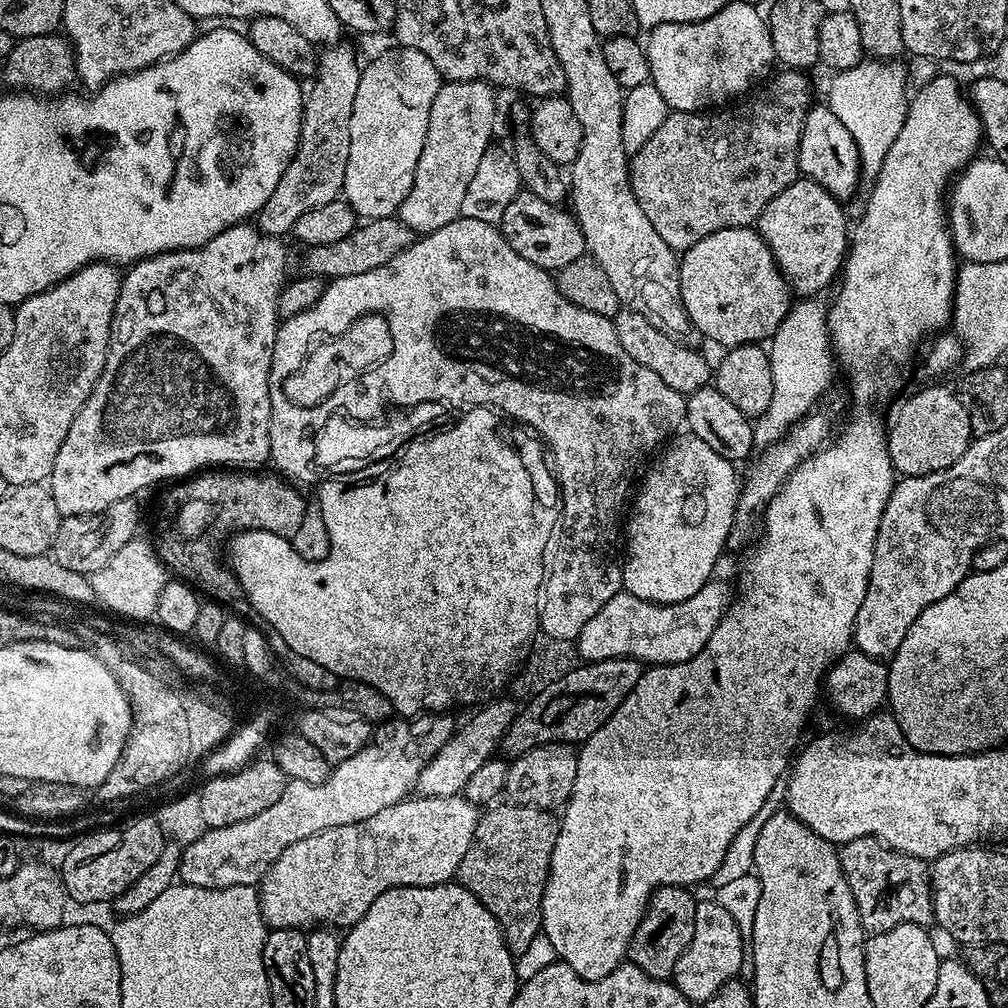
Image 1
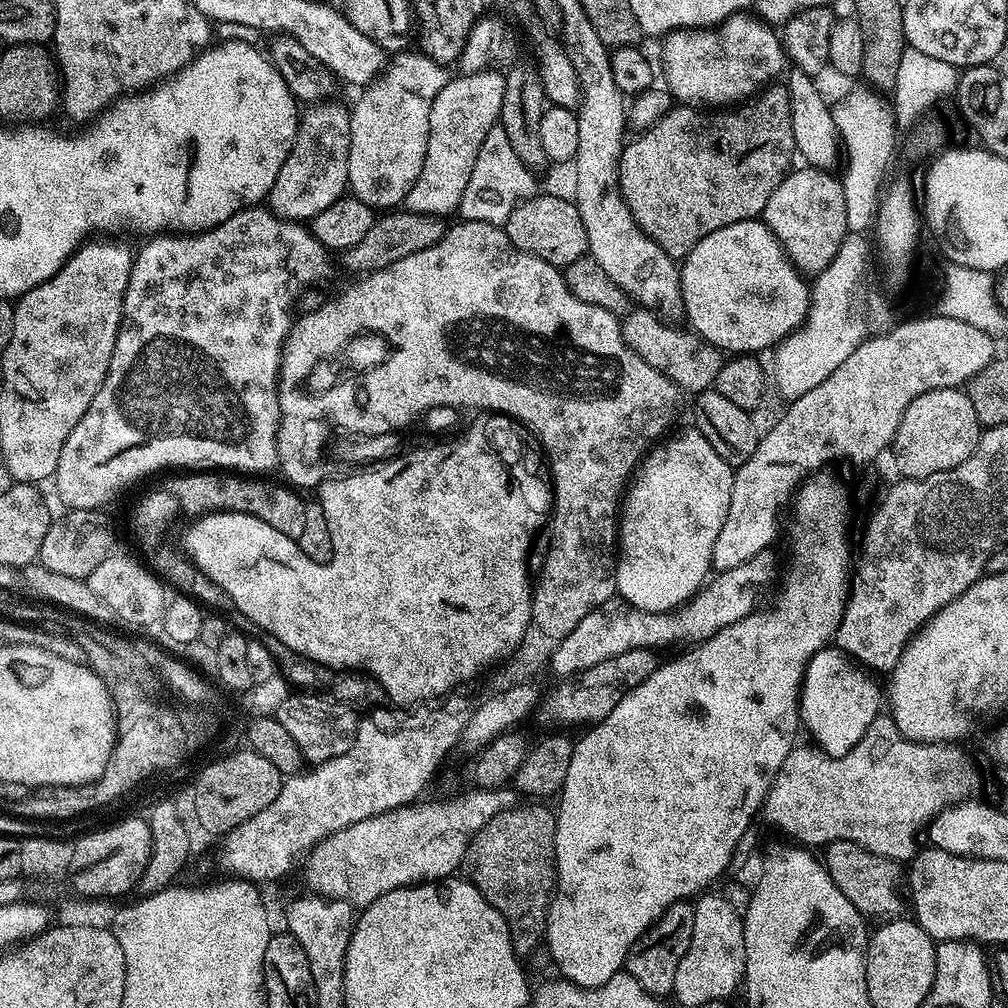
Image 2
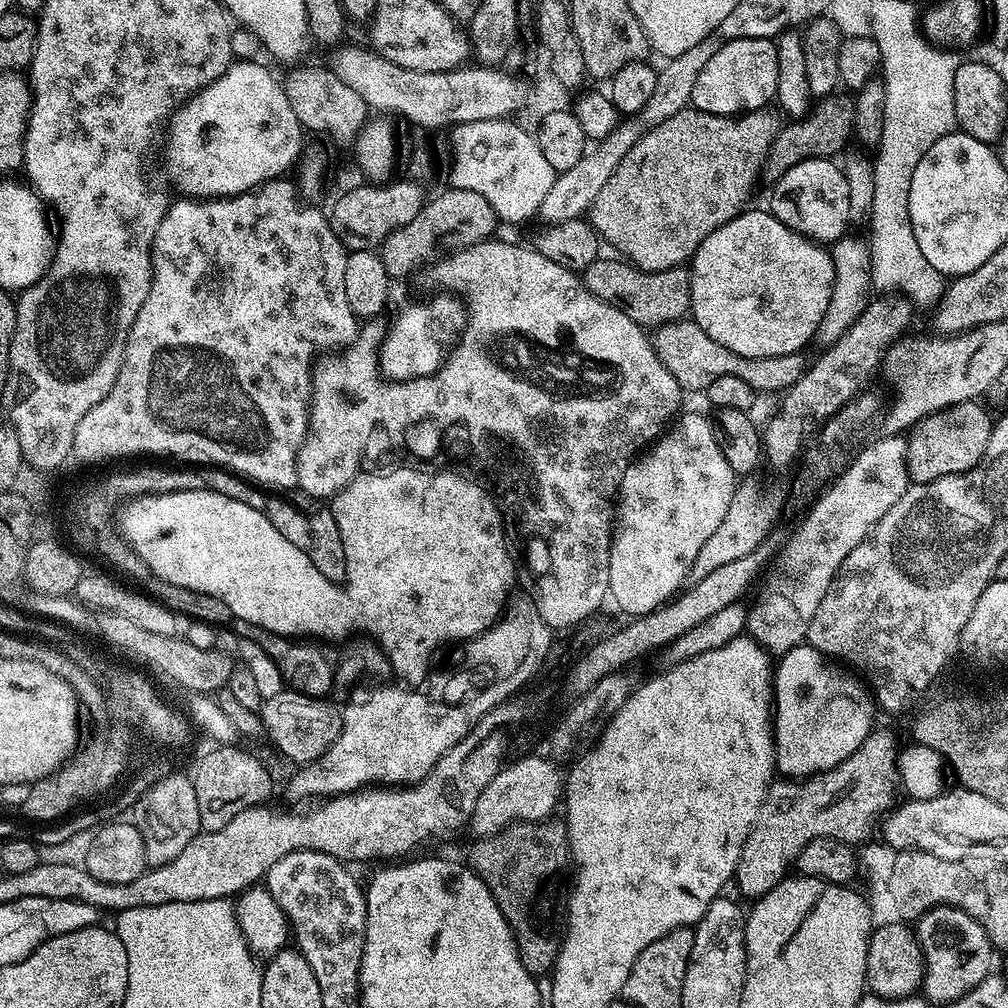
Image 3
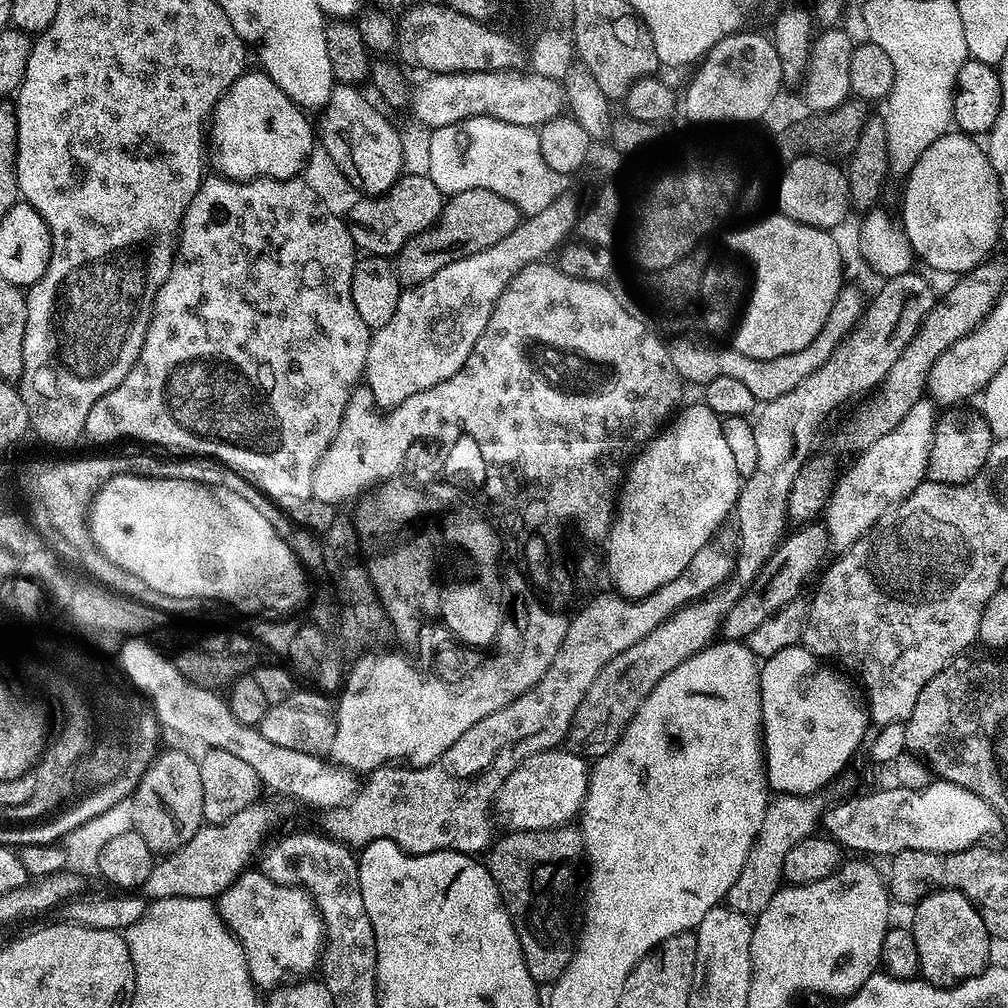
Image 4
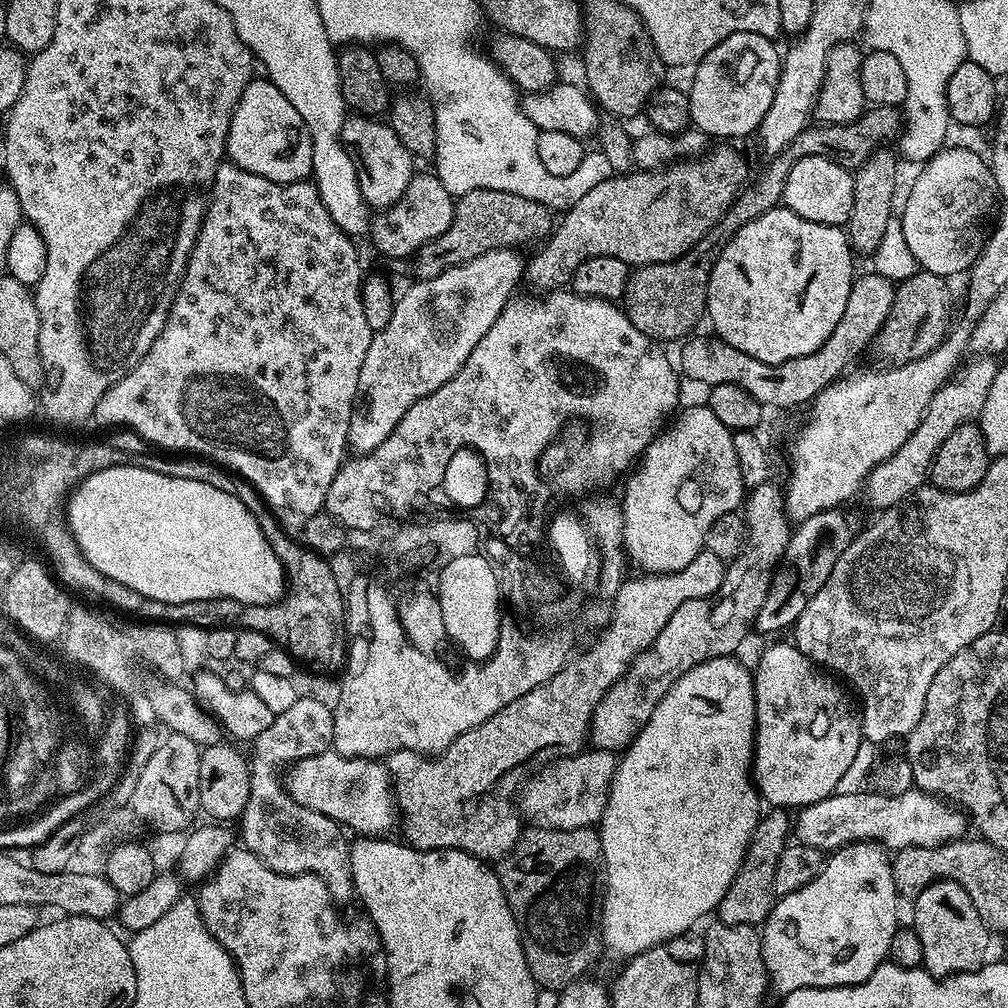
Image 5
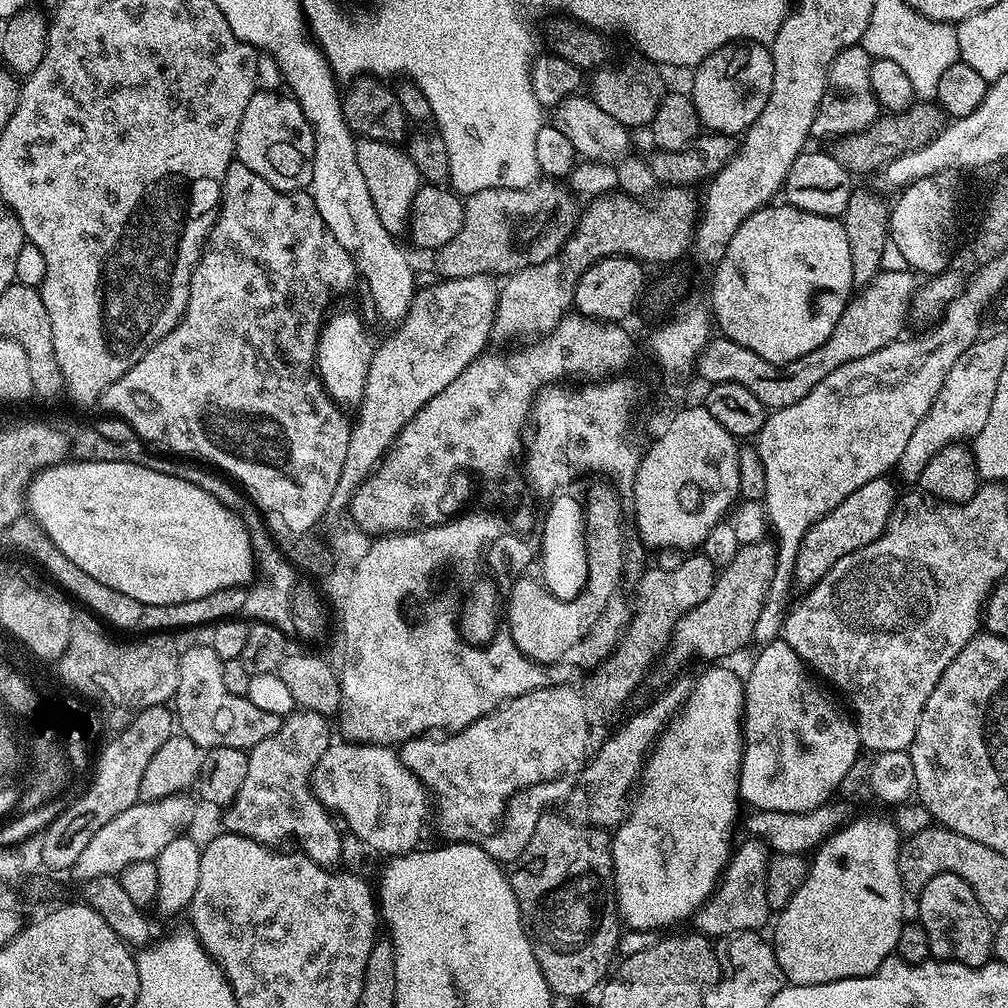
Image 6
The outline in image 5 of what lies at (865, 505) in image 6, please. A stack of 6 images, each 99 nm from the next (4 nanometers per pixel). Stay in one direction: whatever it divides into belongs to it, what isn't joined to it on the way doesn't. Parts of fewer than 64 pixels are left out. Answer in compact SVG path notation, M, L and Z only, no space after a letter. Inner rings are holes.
M843 507L827 508L824 512L799 521L793 527L784 556L770 582L766 602L756 615L754 628L757 633L791 629L802 614L802 610L806 610L810 598L814 598L814 594L822 590L826 578L830 578L830 570L834 570L834 562L842 558L846 546L850 546L854 535L852 520L844 511Z

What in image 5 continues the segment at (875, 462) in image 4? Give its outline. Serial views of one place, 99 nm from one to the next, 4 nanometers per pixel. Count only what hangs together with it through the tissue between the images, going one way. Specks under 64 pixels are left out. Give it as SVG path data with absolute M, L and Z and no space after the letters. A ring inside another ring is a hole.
M977 355L963 365L953 375L951 380L940 387L930 398L930 406L926 414L918 422L918 426L902 446L890 458L883 460L879 466L869 474L864 482L862 496L868 499L868 504L875 510L892 508L896 504L902 504L911 497L917 488L925 487L930 476L932 459L936 457L936 451L958 430L958 426L975 421L980 415L986 402L986 394L990 394L990 386L996 377L997 361L991 356Z

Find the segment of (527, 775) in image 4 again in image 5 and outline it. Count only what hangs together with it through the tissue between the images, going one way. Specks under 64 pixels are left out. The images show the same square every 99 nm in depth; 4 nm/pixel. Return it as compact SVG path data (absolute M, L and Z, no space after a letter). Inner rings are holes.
M597 748L582 750L577 756L541 767L536 774L540 776L533 775L518 793L518 811L521 817L529 825L538 828L574 830L599 825L617 763L615 751Z

